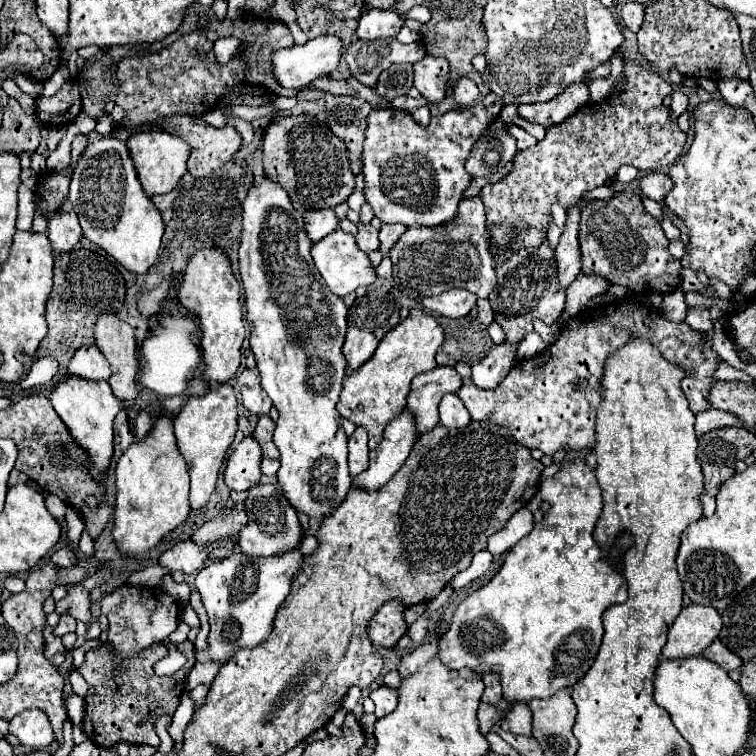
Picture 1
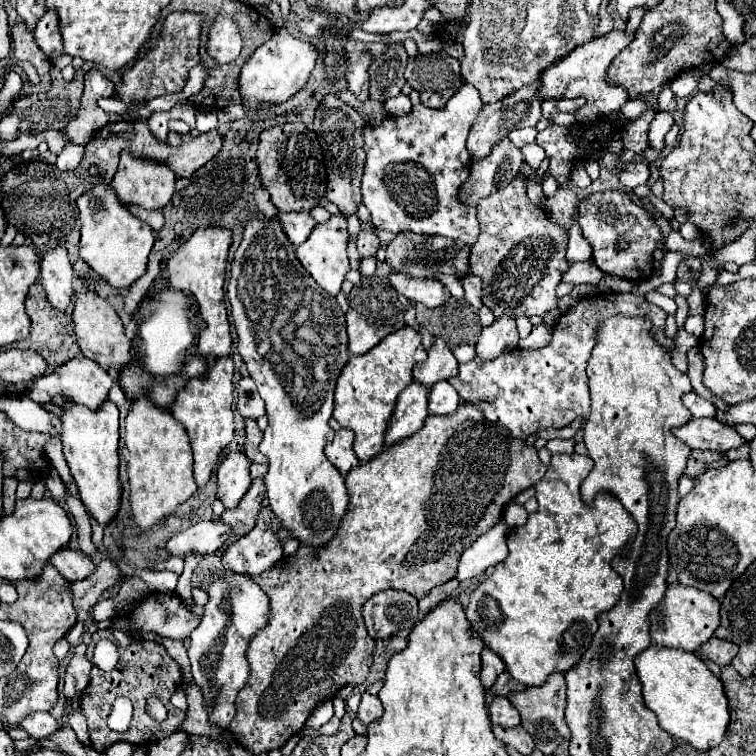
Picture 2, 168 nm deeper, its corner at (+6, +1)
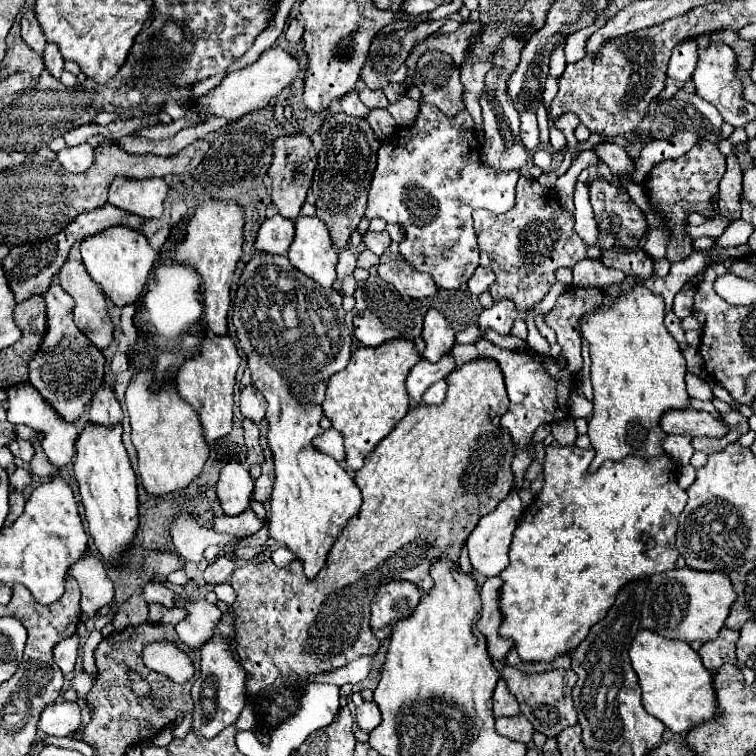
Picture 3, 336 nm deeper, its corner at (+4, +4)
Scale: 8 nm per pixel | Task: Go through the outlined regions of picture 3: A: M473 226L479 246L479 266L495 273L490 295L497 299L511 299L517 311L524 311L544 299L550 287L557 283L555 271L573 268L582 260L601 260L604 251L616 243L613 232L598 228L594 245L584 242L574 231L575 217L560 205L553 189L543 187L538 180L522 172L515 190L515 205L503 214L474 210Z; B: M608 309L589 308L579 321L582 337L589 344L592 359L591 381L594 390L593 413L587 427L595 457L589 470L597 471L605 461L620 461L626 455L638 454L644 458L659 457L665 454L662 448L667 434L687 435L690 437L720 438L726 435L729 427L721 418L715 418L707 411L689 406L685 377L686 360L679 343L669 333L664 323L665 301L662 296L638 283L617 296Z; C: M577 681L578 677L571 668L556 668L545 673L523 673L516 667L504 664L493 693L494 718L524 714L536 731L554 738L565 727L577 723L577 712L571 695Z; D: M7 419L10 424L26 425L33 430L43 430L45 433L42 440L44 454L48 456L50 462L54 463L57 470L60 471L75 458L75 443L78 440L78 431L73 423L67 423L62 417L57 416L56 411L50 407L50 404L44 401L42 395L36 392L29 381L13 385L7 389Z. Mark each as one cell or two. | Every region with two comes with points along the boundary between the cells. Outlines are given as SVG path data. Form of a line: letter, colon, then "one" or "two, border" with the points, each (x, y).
A: one
B: two, border (689, 406), (672, 408), (666, 410), (661, 415), (659, 427), (666, 434)
C: two, border (501, 678), (504, 679), (507, 688), (515, 696), (520, 713)
D: one

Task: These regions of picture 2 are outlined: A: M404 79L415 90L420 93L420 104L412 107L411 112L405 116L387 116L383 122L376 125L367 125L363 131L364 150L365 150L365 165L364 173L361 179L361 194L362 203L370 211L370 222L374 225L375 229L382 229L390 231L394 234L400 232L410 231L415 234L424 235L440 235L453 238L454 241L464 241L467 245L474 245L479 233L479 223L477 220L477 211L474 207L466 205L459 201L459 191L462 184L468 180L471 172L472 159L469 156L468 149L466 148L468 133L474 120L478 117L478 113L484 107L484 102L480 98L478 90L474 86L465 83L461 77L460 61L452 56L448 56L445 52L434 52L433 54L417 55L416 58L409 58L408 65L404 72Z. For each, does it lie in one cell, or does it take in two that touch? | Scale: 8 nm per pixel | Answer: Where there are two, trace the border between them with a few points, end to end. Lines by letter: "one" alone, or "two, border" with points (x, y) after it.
A: two, border (464, 82), (442, 107), (433, 108), (420, 103)

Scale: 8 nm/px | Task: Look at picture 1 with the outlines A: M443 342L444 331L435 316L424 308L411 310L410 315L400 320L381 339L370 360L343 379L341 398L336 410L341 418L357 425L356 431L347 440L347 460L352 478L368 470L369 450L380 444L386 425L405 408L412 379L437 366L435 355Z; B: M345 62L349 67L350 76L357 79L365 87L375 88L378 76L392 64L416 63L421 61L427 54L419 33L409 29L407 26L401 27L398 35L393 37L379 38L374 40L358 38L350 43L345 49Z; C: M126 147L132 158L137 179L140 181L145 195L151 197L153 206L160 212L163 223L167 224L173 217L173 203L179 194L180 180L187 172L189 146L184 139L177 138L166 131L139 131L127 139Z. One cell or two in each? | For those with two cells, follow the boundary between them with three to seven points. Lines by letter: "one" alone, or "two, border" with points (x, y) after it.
A: two, border (357, 426), (362, 425), (367, 432), (367, 445), (369, 449)
B: two, border (395, 38), (404, 44), (421, 41)
C: two, border (178, 188), (154, 195), (151, 198)

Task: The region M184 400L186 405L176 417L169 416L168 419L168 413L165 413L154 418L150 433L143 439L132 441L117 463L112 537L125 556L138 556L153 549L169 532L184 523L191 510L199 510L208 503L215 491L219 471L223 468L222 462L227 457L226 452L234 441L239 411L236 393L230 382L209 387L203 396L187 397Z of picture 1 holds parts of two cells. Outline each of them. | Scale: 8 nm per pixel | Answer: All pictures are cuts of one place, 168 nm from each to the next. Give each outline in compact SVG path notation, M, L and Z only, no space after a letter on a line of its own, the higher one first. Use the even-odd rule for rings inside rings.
M230 382L219 383L219 386L209 387L203 396L193 396L184 399L186 405L182 411L173 415L174 435L184 460L188 464L191 477L189 503L191 510L199 510L208 503L210 495L215 491L222 462L227 457L238 429L239 411L236 393Z
M165 413L153 421L150 433L130 443L115 469L117 492L112 537L125 556L138 556L153 549L169 532L182 525L191 511L191 477L177 445L172 417L168 419Z

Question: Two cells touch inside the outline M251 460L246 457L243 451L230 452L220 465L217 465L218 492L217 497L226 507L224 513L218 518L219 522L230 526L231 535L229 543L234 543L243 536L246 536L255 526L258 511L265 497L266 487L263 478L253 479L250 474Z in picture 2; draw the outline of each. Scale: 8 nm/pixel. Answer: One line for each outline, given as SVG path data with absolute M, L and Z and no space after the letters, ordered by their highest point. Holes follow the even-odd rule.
M243 451L230 452L220 465L217 465L217 497L226 509L237 506L252 484L251 460Z
M255 478L248 491L238 502L237 506L224 510L218 518L219 522L230 526L231 535L229 543L234 543L246 536L255 526L258 511L265 497L266 487L263 478Z

